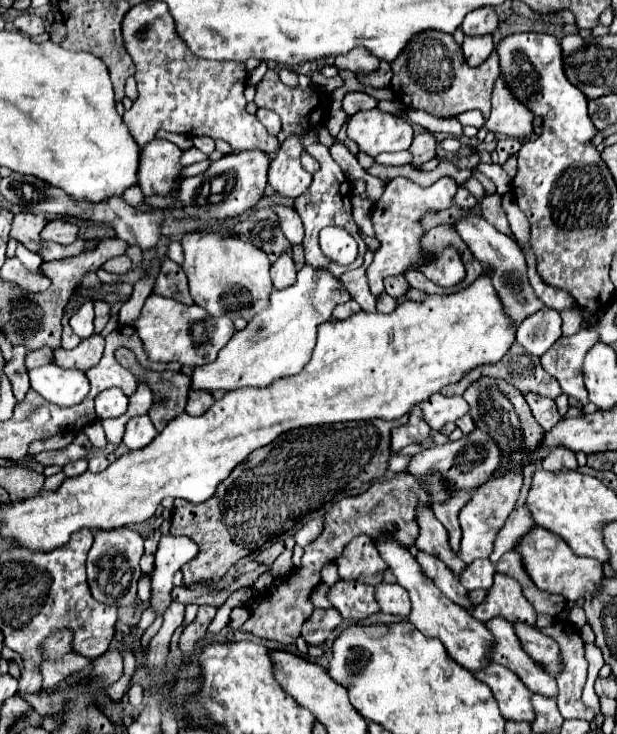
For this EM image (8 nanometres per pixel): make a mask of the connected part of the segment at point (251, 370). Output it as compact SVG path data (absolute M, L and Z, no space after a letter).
M304 265L298 271L294 285L274 289L268 297L266 309L254 315L242 331L236 331L226 347L218 353L214 363L196 367L192 373L192 389L240 389L240 387L268 387L274 379L296 375L312 357L316 345L316 327L332 317L338 301L348 301L350 293L324 269Z

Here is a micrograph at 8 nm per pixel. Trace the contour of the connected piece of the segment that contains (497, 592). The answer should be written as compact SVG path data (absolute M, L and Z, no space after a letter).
M504 573L494 575L494 585L488 589L486 599L474 605L472 615L478 621L488 621L500 615L510 623L514 621L522 621L528 625L536 623L536 611L522 595L518 581L514 581L512 577L506 577Z

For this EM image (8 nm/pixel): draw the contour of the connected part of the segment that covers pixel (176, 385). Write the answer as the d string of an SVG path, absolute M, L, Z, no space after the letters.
M118 349L116 361L122 367L126 367L128 371L132 371L138 381L146 383L152 389L154 397L160 397L160 401L154 401L154 405L148 411L148 417L152 419L158 433L168 425L168 421L172 421L174 417L184 413L186 401L188 401L188 391L190 391L188 375L172 373L172 371L164 371L160 375L154 371L146 371L144 367L140 367L136 363L134 353L130 349Z

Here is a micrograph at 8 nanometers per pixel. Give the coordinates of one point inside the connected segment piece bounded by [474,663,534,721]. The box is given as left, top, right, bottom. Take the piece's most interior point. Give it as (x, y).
(513, 697)

